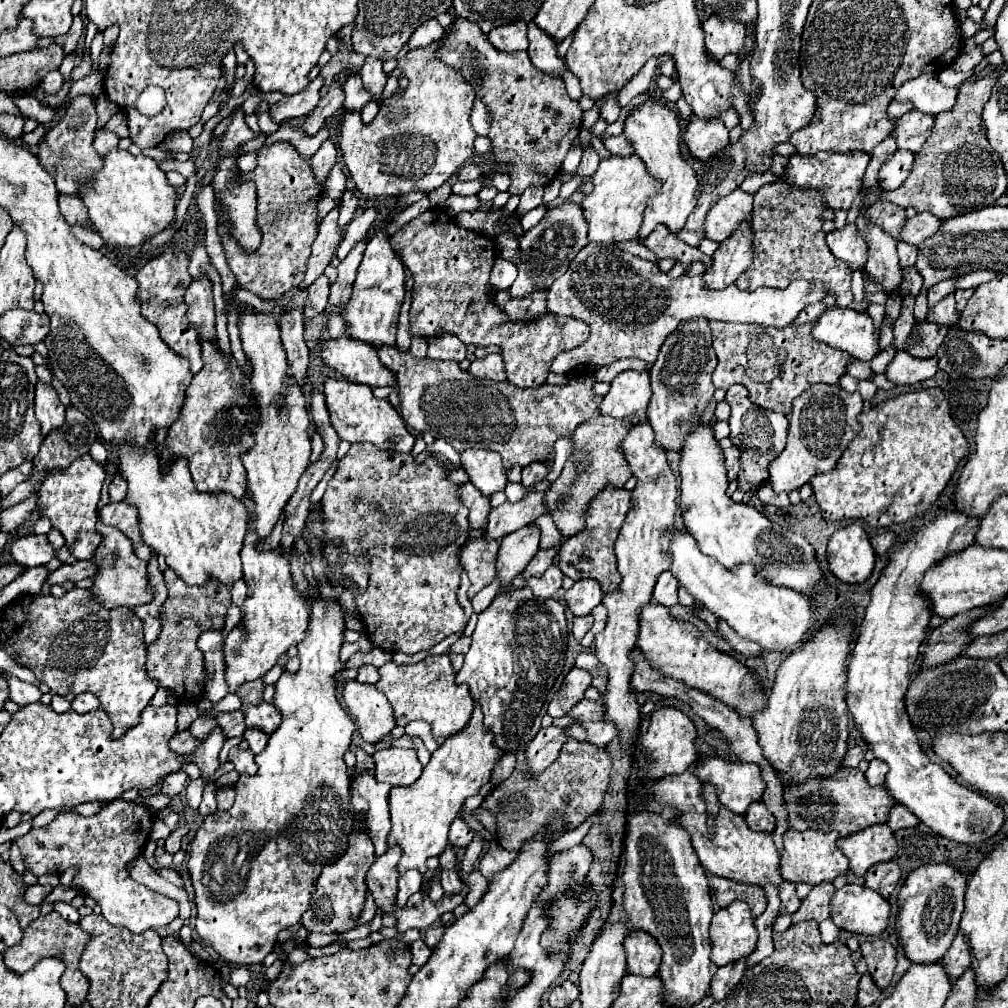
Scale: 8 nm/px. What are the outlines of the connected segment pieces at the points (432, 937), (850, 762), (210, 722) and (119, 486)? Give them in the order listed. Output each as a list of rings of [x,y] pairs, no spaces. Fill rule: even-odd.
[[[436,926],[436,928],[428,928],[426,932],[424,932],[424,942],[428,944],[428,948],[434,948],[436,946],[436,942],[442,938],[442,934],[444,934],[444,926]]]
[[[854,746],[846,752],[846,758],[844,758],[844,766],[850,766],[850,768],[858,768],[860,760],[864,760],[864,750]]]
[[[198,716],[192,724],[190,724],[190,734],[196,738],[204,738],[208,734],[210,728],[216,726],[216,718],[214,716]]]
[[[114,476],[112,484],[110,484],[110,502],[122,502],[126,496],[126,480],[122,480],[122,476]]]

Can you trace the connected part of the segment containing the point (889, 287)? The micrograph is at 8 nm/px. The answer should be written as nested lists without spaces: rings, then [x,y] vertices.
[[[866,208],[858,216],[856,226],[868,242],[868,262],[864,270],[882,286],[886,294],[898,292],[902,284],[902,270],[898,266],[896,240],[882,228],[866,224]]]

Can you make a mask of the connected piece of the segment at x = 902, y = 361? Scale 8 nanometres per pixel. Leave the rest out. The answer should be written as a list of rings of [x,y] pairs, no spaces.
[[[898,352],[890,362],[886,376],[894,384],[918,384],[932,378],[938,372],[938,358],[920,360],[906,352]]]

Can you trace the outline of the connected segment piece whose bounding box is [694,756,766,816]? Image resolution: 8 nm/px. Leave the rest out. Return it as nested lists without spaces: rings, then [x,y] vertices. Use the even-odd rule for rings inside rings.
[[[710,756],[696,764],[694,774],[704,782],[712,782],[718,790],[720,804],[734,814],[744,816],[746,808],[752,802],[762,802],[762,792],[766,784],[756,764],[728,762]]]

